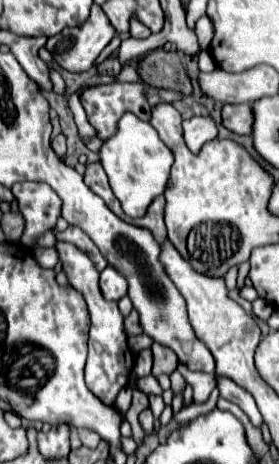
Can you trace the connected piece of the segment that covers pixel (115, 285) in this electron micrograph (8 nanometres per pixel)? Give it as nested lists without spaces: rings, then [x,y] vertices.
[[[106,266],[100,272],[100,288],[106,300],[120,300],[126,294],[126,278],[118,276],[112,266]]]

